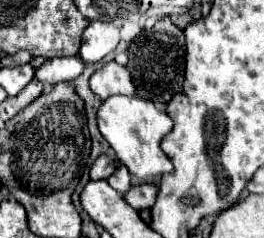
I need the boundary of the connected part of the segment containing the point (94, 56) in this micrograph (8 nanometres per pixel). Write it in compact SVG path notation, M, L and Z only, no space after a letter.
M92 21L82 35L82 47L80 47L80 57L86 63L96 63L102 61L108 53L116 49L120 41L120 33L112 23L102 23L102 21Z

